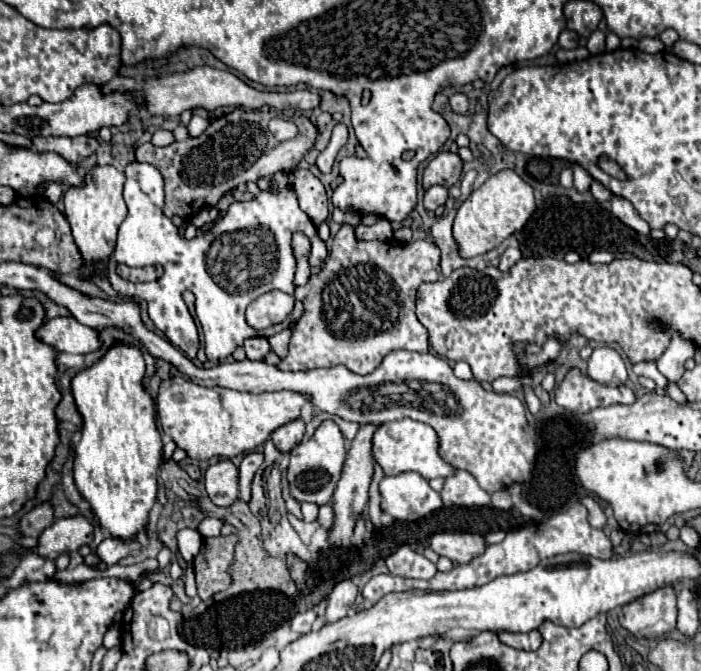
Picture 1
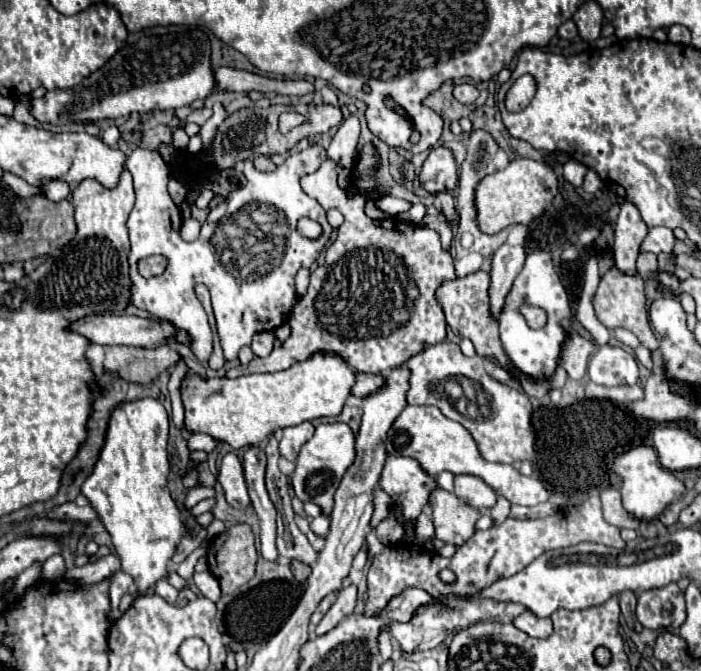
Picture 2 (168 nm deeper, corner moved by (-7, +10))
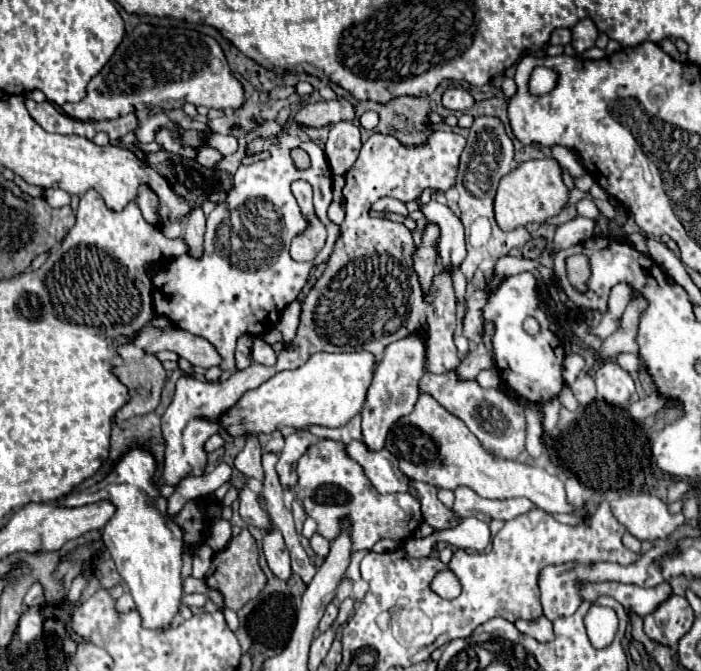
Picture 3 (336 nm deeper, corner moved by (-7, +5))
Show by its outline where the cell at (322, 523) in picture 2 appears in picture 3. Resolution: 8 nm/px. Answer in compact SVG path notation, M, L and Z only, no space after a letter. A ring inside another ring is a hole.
M315 533L315 535L311 537L311 547L313 547L313 551L315 551L317 555L321 555L321 557L325 557L325 555L329 553L329 541L327 541L325 537L321 537L319 533Z

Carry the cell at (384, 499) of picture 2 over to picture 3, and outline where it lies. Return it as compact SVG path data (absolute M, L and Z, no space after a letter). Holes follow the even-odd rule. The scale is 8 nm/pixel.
M317 439L299 459L299 499L309 517L317 521L317 533L333 541L339 533L339 519L349 515L353 521L353 551L371 549L379 539L401 541L423 521L419 503L409 493L375 493L363 467L347 455L347 445L333 439Z

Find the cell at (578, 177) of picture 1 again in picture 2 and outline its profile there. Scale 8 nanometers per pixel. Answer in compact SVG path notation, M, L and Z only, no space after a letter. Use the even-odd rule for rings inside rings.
M589 170L589 172L587 172L587 176L585 176L583 190L585 190L585 192L591 192L591 194L595 194L599 188L601 188L601 180L599 180L599 176L597 176L593 170Z

